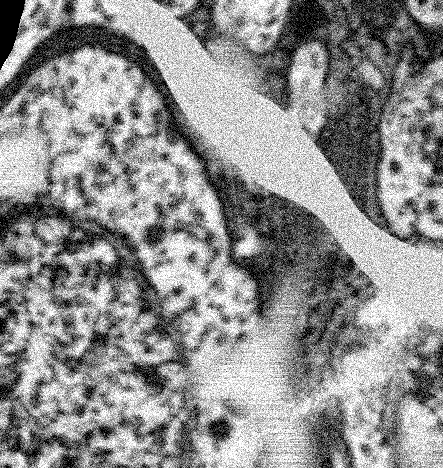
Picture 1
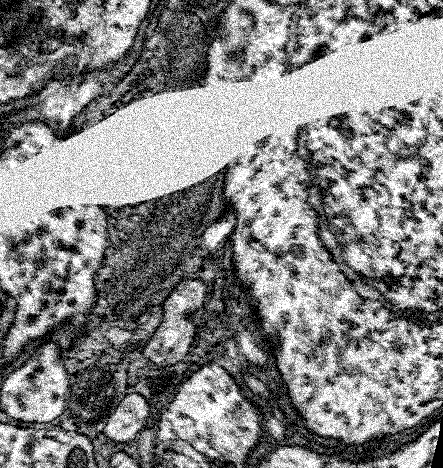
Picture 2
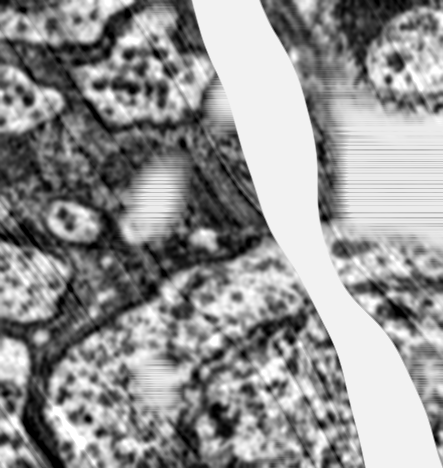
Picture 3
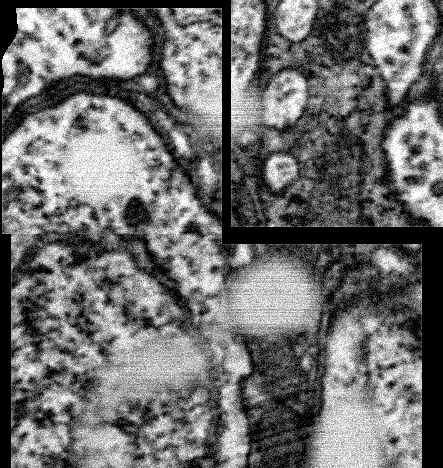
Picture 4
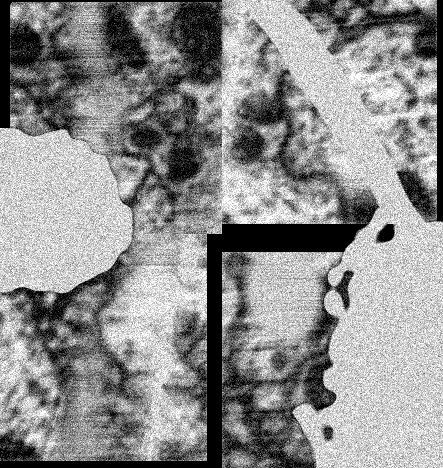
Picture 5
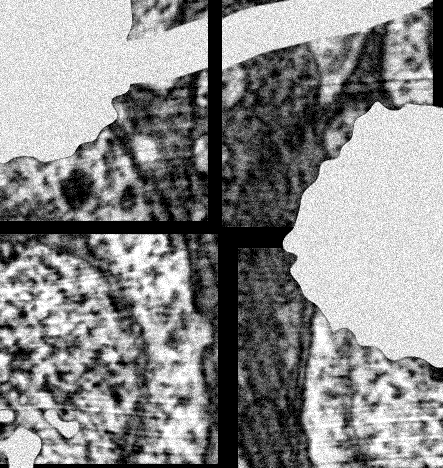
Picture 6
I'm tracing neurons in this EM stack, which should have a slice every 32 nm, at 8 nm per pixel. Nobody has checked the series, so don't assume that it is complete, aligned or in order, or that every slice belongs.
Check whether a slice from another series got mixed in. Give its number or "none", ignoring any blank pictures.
5

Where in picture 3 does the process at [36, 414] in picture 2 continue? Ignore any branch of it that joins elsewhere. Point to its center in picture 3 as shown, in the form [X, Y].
[5, 100]

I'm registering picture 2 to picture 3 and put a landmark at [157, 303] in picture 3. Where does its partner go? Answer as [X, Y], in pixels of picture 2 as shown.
[263, 275]

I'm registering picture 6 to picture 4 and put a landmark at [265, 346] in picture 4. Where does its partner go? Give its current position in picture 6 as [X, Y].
[251, 337]

